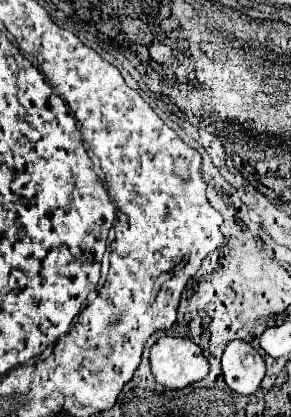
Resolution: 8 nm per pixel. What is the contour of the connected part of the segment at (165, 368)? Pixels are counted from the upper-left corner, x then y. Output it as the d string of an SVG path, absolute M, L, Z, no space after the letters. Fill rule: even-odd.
M160 337L150 349L150 365L158 383L182 389L208 375L208 361L202 349L184 337Z

